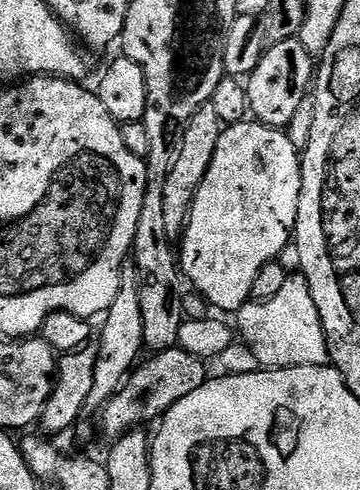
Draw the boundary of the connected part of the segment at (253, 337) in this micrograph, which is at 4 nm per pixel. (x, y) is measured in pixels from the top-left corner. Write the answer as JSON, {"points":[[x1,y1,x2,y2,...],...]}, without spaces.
{"points":[[300,272,291,273,284,280,284,288,263,302,249,301,236,312,241,341,252,348,259,367,283,370,289,366,325,366,330,362,326,333,316,312,310,286]]}

